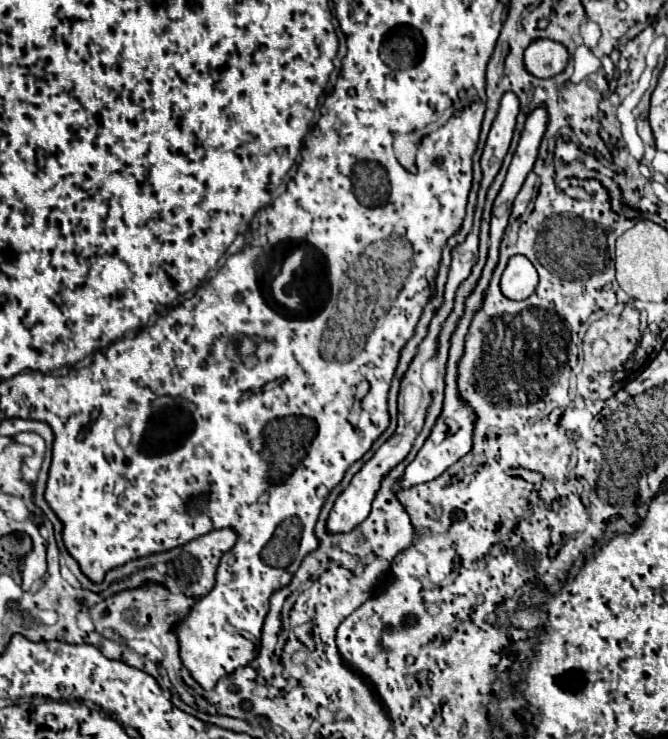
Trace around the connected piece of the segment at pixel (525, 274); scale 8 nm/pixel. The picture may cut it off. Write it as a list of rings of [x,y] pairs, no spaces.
[[[524,256],[510,258],[504,274],[502,274],[502,294],[510,300],[524,300],[528,298],[538,286],[538,272],[532,262]]]

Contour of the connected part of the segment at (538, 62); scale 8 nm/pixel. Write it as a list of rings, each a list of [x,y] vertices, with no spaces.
[[[534,40],[524,52],[524,66],[536,78],[552,78],[566,68],[568,50],[554,40]]]

